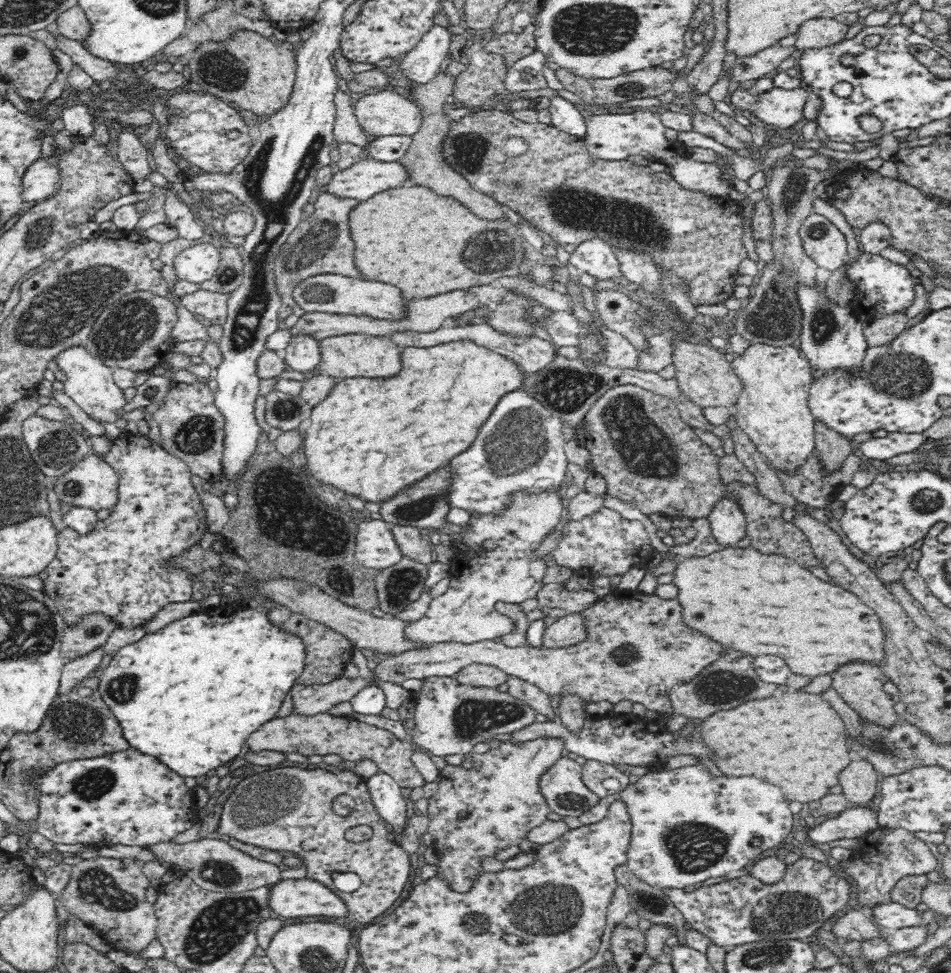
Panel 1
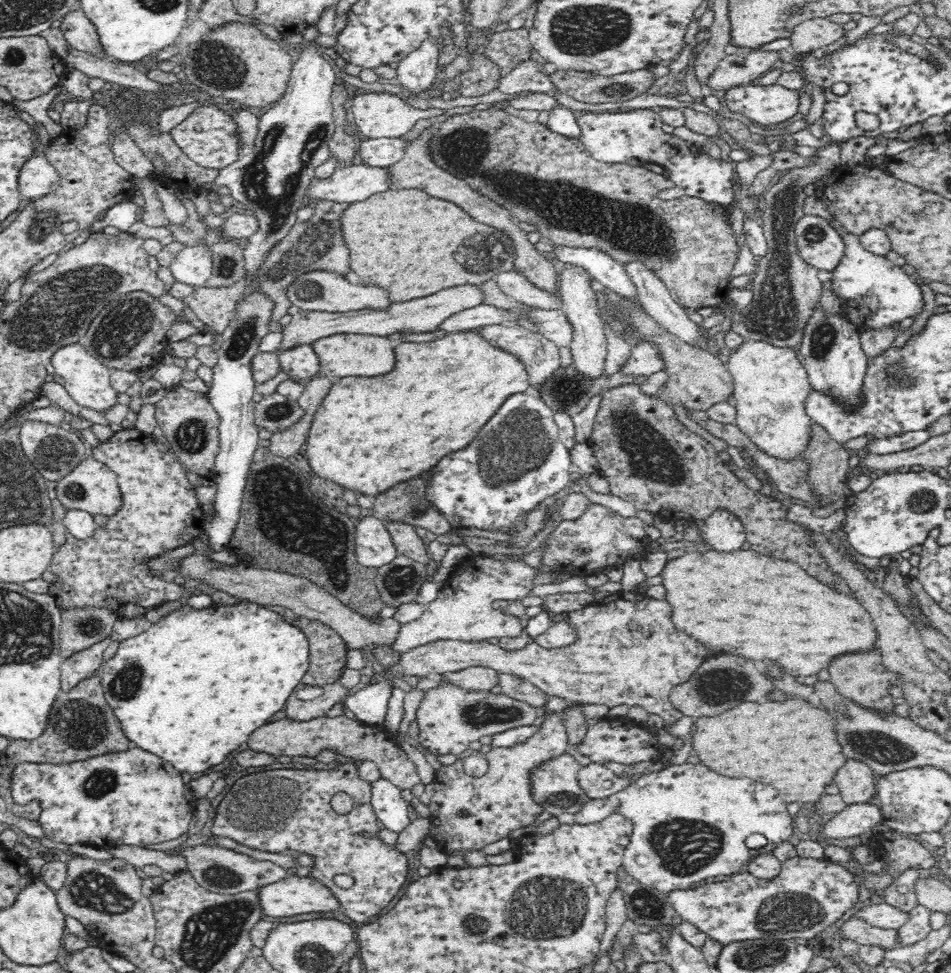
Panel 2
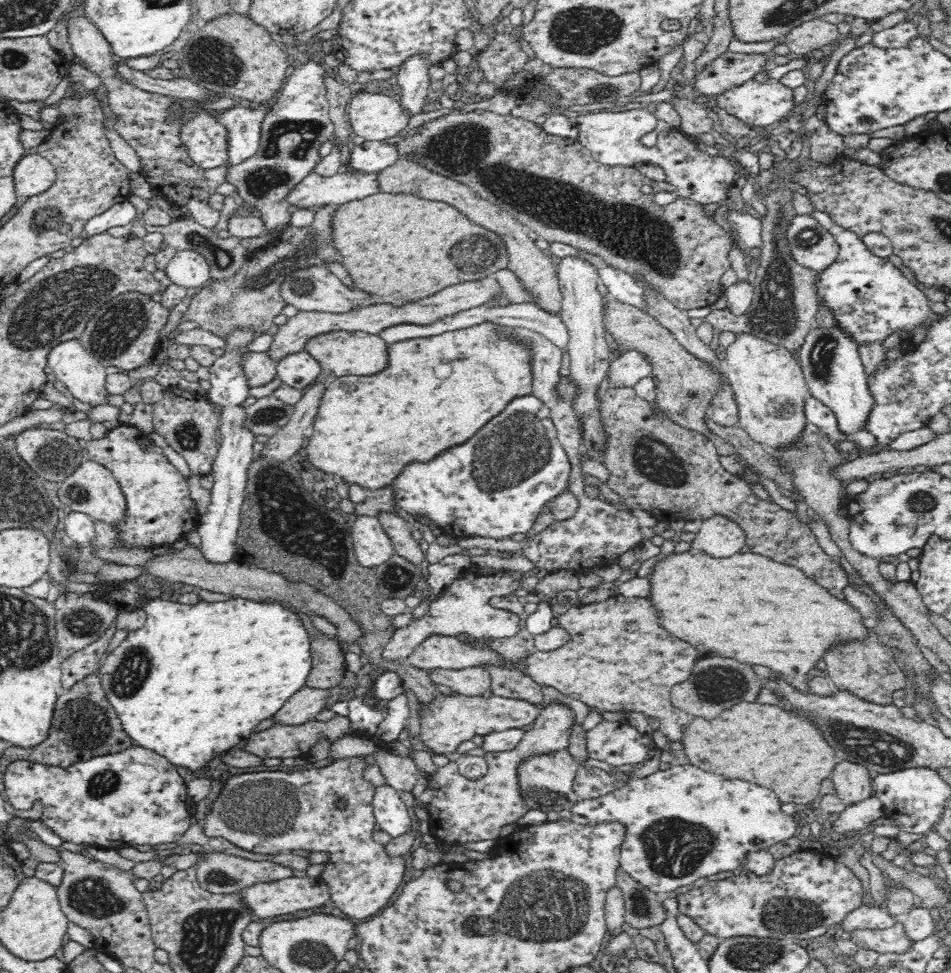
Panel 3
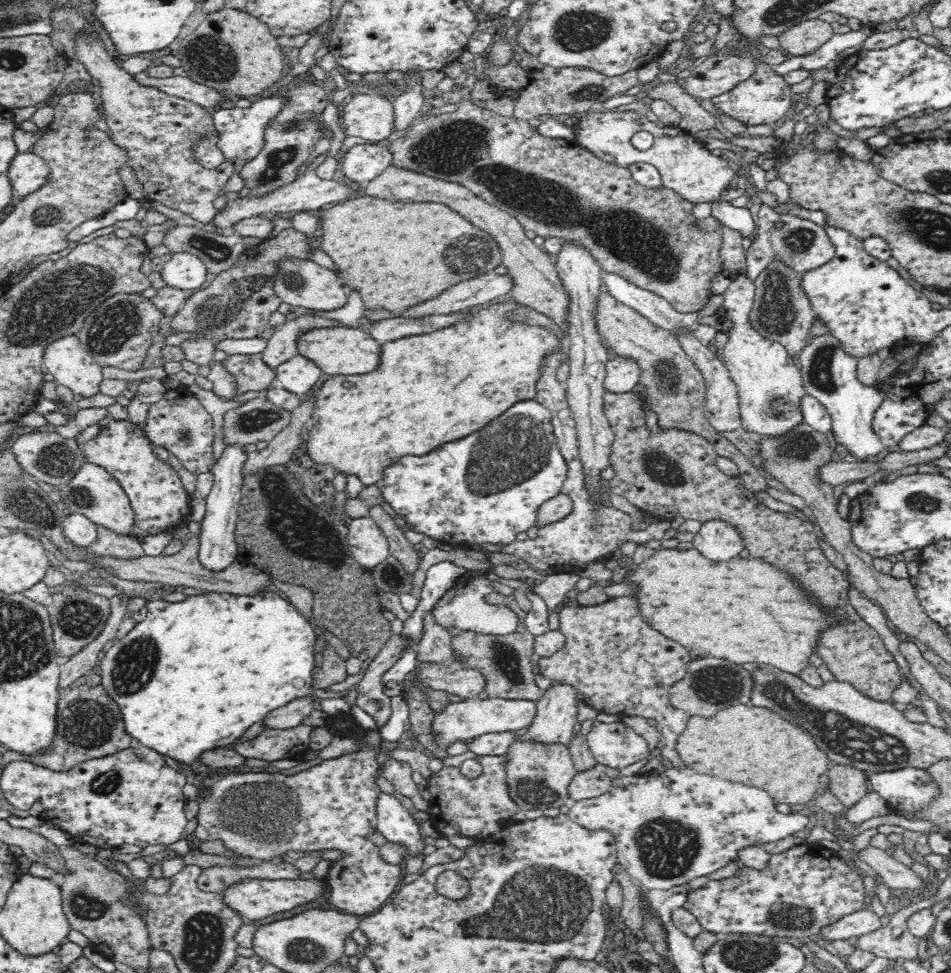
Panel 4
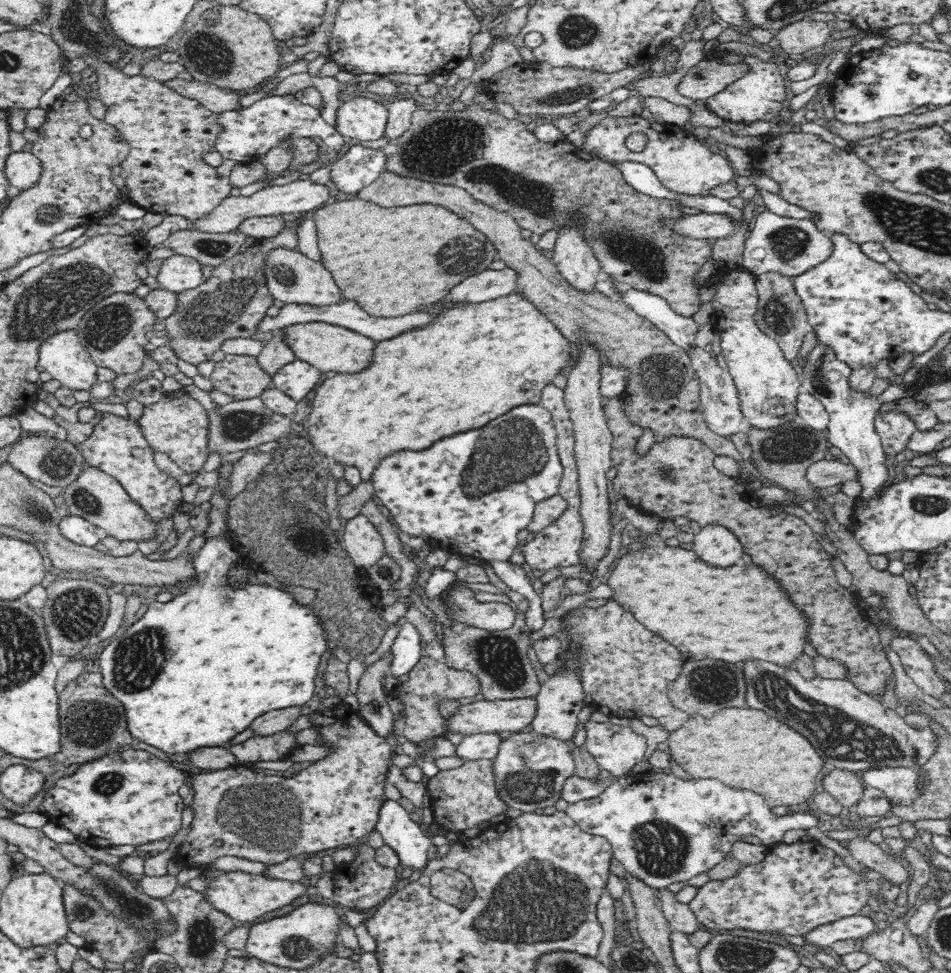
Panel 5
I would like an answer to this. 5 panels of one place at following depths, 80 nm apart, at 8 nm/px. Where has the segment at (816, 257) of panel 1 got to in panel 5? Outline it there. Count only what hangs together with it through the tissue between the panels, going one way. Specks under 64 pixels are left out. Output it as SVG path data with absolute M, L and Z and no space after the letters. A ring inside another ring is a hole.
M767 208L758 209L744 246L743 268L757 278L768 271L780 271L784 275L796 277L822 262L826 262L833 252L831 237L807 219L778 216Z

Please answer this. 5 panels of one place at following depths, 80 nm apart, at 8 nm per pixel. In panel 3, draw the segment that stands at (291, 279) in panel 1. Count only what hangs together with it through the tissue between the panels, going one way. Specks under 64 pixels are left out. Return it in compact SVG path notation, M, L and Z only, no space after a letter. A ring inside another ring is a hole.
M324 204L313 209L314 222L310 226L298 228L290 225L282 236L268 242L263 248L256 249L246 256L245 264L236 276L230 280L214 282L192 296L189 308L181 320L196 322L200 329L225 337L233 327L252 325L265 333L276 328L274 320L282 314L282 308L288 303L282 298L281 286L286 276L296 270L324 264L340 264L342 251L335 245L334 218L339 210L337 205Z

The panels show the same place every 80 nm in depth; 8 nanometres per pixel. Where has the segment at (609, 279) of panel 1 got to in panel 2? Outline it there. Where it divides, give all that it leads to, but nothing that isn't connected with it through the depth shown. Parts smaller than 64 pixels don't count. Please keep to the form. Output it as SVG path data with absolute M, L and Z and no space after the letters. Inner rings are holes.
M555 245L553 252L560 262L577 266L590 277L602 282L608 292L615 292L628 302L636 302L636 290L625 273L623 263L600 247L566 247Z

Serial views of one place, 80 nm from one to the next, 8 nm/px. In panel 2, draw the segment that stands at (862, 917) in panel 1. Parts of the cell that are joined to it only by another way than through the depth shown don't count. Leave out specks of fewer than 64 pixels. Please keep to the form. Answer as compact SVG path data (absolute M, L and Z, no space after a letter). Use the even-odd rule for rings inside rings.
M852 915L840 926L840 934L843 938L849 938L859 945L880 945L884 950L891 950L899 946L896 933L897 930L886 930L874 926L858 915Z

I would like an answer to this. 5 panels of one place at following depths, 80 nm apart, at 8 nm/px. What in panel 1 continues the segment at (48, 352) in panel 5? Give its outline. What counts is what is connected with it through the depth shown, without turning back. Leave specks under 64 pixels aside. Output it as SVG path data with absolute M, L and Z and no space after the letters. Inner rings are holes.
M84 346L66 350L56 357L56 363L62 367L64 394L70 396L94 422L116 424L126 416L128 398L122 389L116 385L113 369L106 366L100 358L92 356Z

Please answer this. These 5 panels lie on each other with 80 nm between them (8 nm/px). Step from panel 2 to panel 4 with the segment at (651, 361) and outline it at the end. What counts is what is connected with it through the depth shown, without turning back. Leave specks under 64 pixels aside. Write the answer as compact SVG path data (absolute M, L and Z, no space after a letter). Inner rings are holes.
M617 356L606 364L604 388L616 393L632 391L640 380L640 374L642 374L642 367L638 361L626 356Z

